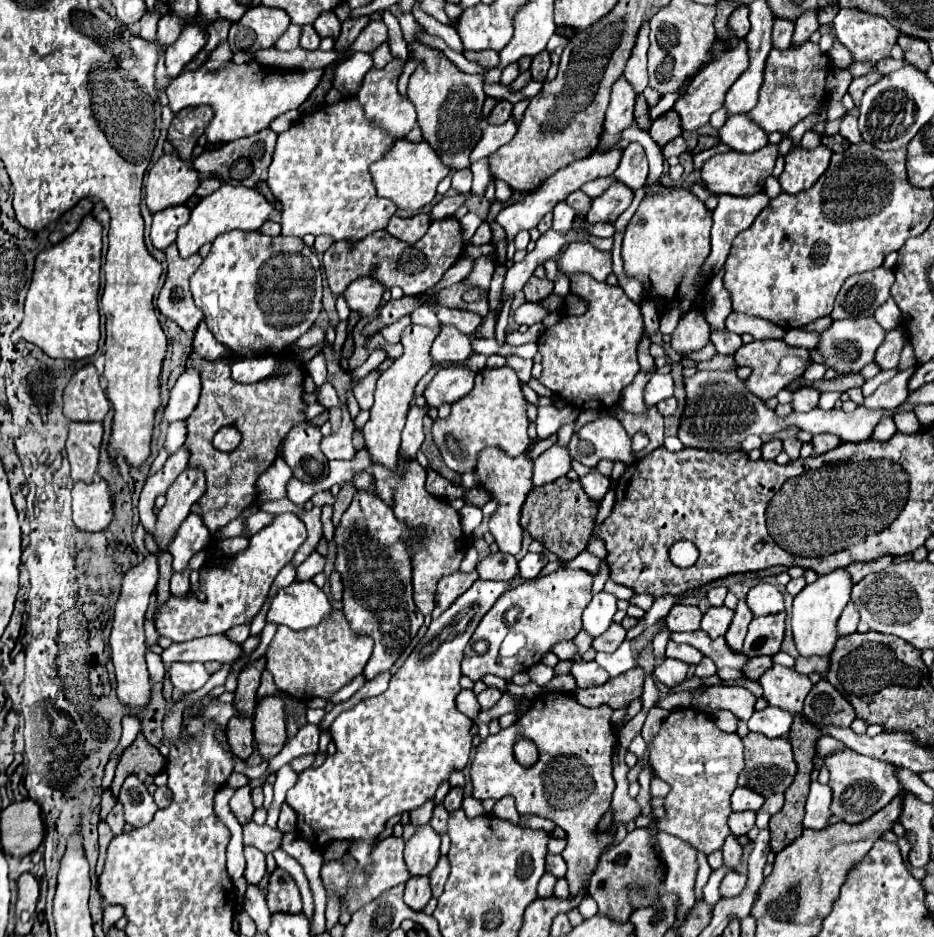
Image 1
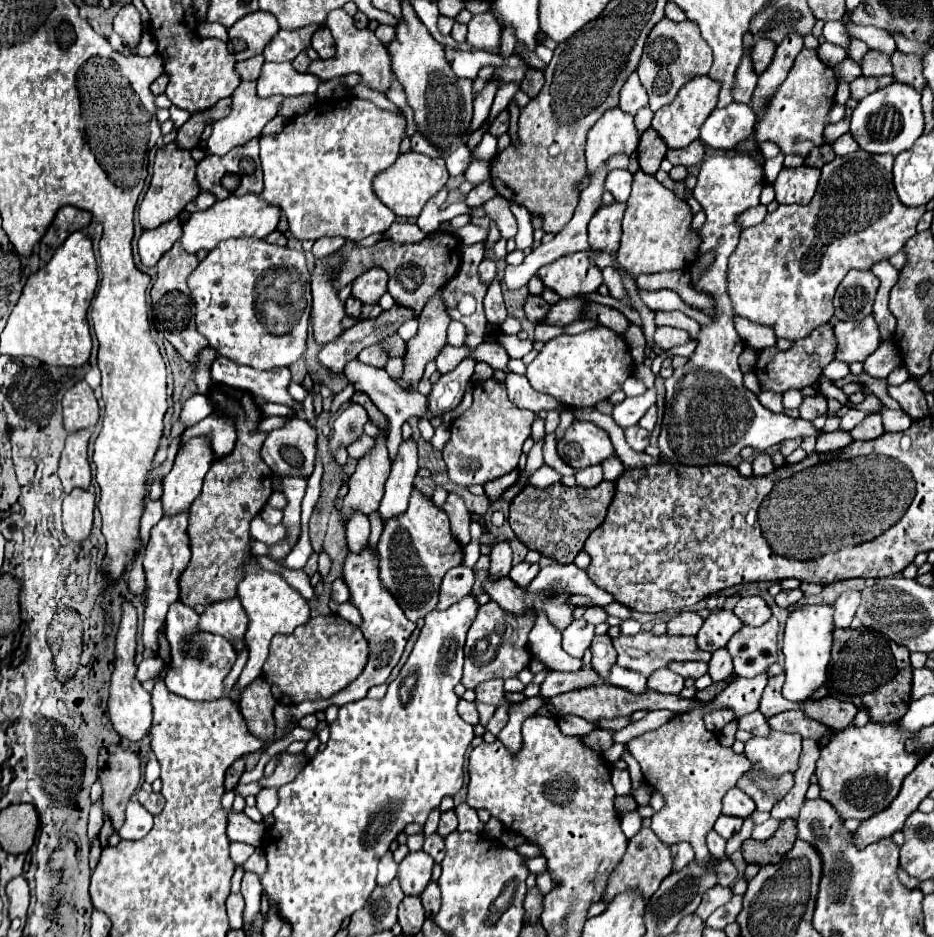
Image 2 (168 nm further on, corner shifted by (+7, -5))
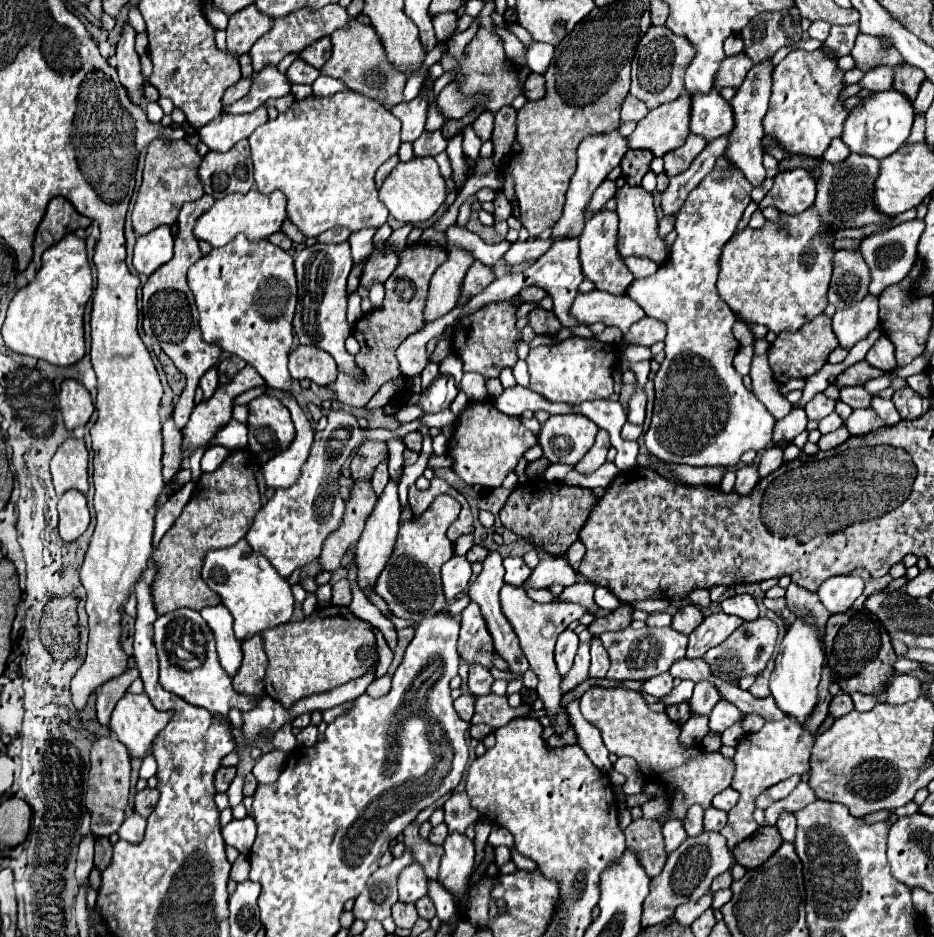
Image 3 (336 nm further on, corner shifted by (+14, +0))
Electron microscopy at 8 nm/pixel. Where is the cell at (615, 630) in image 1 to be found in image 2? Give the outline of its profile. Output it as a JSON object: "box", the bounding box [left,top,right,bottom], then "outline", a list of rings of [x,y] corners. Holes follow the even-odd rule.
{"box":[592,635,616,679],"outline":[[[596,635],[592,639],[592,669],[600,675],[600,679],[608,679],[614,663],[616,651],[612,649],[612,639],[608,635]]]}

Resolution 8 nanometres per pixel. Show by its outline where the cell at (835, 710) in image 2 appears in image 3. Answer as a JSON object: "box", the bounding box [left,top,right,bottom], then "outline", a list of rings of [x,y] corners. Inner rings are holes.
{"box":[829,694,853,718],"outline":[[[837,694],[833,696],[831,704],[829,704],[829,716],[833,718],[841,718],[845,714],[849,714],[853,710],[853,700],[849,694]]]}

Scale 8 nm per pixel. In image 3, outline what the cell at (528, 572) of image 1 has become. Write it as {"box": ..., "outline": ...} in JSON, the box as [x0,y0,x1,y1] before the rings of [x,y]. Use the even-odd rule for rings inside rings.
{"box":[503,556,531,586],"outline":[[[519,556],[505,558],[503,566],[505,566],[505,582],[513,584],[513,586],[521,586],[531,574],[531,568]]]}

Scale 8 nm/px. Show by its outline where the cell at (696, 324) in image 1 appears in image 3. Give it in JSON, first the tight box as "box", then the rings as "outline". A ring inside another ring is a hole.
{"box":[625,316,667,346],"outline":[[[645,316],[643,320],[639,320],[639,322],[635,322],[635,324],[631,326],[631,330],[625,334],[625,338],[627,338],[631,344],[653,346],[655,342],[665,340],[665,334],[667,334],[667,328],[665,328],[663,322]]]}

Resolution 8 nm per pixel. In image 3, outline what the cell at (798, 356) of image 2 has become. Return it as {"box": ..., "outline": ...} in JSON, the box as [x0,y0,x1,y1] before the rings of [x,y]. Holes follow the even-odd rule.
{"box":[767,314,839,384],"outline":[[[821,314],[817,318],[813,318],[811,322],[807,322],[801,330],[797,330],[795,334],[791,332],[781,332],[777,336],[777,340],[769,346],[767,356],[769,358],[769,366],[775,374],[775,380],[779,384],[789,382],[791,378],[809,378],[813,376],[817,370],[821,370],[821,366],[827,362],[829,354],[839,346],[839,342],[833,338],[833,330],[831,330],[831,318]]]}

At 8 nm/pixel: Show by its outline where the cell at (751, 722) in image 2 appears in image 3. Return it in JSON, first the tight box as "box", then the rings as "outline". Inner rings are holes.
{"box":[709,702,743,732],"outline":[[[719,702],[713,712],[709,714],[709,728],[713,732],[723,732],[729,726],[733,726],[735,722],[741,722],[743,714],[739,712],[739,708],[735,704],[729,702]]]}

